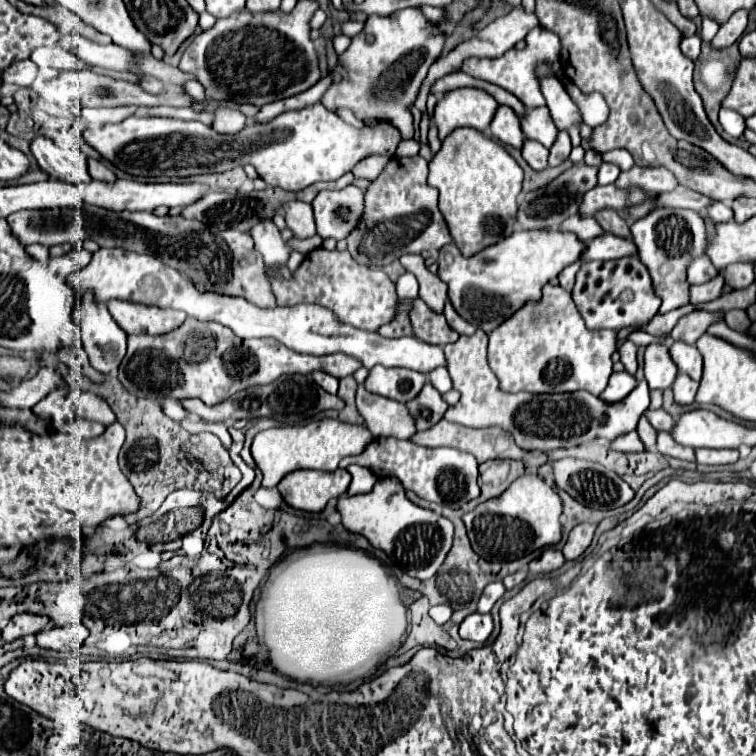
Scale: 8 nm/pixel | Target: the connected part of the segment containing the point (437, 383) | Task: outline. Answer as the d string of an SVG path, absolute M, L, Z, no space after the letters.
M440 367L440 369L432 369L428 373L430 377L430 383L440 391L440 393L446 393L452 389L452 381L450 381L450 375L446 371L446 367Z

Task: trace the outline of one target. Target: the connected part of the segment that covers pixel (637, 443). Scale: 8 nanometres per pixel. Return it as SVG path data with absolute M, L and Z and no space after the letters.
M636 431L626 433L626 435L618 437L618 439L614 439L614 441L610 443L610 447L616 449L616 451L622 451L622 453L640 453L640 451L646 451Z

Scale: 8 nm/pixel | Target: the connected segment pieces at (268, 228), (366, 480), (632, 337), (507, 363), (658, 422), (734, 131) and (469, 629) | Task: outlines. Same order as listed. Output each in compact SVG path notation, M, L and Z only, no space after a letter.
M272 221L256 223L254 229L250 229L250 235L254 239L256 249L264 257L266 269L272 265L286 265L286 259L292 249L286 247L286 243L280 237L280 231L276 229L276 225Z
M350 465L348 467L350 475L352 475L352 481L350 481L350 487L348 487L348 495L360 495L360 493L368 493L372 491L374 483L376 483L376 477L372 473L368 473L364 467L358 467L358 465Z
M641 330L631 333L627 338L628 341L632 341L632 343L638 347L647 346L648 343L652 343L652 341L660 341L660 343L662 343L664 339L666 339L666 337L662 337L662 339L654 339L654 336Z
M546 285L542 289L542 299L526 303L518 309L510 319L506 319L500 327L496 327L490 335L488 343L488 365L500 381L502 391L518 393L564 393L584 389L592 395L600 395L608 385L608 377L612 375L612 353L616 351L616 333L614 331L590 331L584 325L572 297L560 285Z
M656 409L656 411L646 411L646 417L650 419L652 427L656 431L666 431L670 433L670 429L676 425L676 419L672 415L668 415L664 409Z
M726 107L720 109L720 123L722 123L724 131L730 133L732 137L740 137L746 129L744 117L740 113L734 113L734 109L726 109Z
M472 613L460 623L460 637L476 641L476 643L484 643L488 639L488 635L492 633L492 629L494 629L494 625L492 625L490 615Z

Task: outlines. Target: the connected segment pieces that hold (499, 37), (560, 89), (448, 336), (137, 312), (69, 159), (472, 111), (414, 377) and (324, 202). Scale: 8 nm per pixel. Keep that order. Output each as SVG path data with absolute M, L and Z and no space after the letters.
M518 7L518 9L512 9L512 11L510 11L508 15L504 15L504 17L498 17L498 19L492 21L488 27L480 29L472 39L462 41L460 45L456 45L456 47L454 47L452 51L448 51L446 55L440 55L438 61L434 61L434 65L430 65L428 75L426 75L426 79L422 81L414 103L415 107L422 113L426 112L426 102L428 94L430 93L430 85L434 85L434 81L438 81L440 77L444 77L444 75L448 75L448 73L456 73L456 71L458 71L458 65L462 65L464 59L470 59L470 57L498 57L498 55L506 53L508 49L512 49L518 41L524 40L524 37L528 35L528 31L534 29L534 27L538 27L538 17L536 17L534 13L528 15L528 13L524 13L522 7Z
M540 77L540 85L542 85L542 95L546 97L546 107L550 109L552 121L556 123L558 129L566 129L570 133L572 145L578 147L580 145L578 123L582 121L578 107L568 97L564 85L556 77Z
M416 299L412 311L410 311L410 321L414 327L414 335L426 343L434 345L448 345L458 341L458 333L446 323L444 315L434 313L422 299Z
M108 301L106 303L112 319L126 333L148 333L162 335L182 325L186 313L178 309L160 309L154 305L142 305L132 301Z
M38 135L30 141L30 153L36 157L40 169L54 179L68 183L92 181L88 175L86 155L82 151L64 151L52 139Z
M454 89L454 93L446 93L446 97L440 97L434 107L434 123L440 131L440 139L450 135L456 127L474 127L478 131L486 131L498 103L494 97L490 97L484 89Z
M378 365L378 367L370 369L370 373L364 381L364 387L370 393L406 403L422 391L424 383L426 383L424 373L418 373L412 369L400 369L400 367L386 369L386 367Z
M344 187L340 191L322 191L312 201L316 233L324 237L344 239L358 223L364 209L364 191L358 187Z

